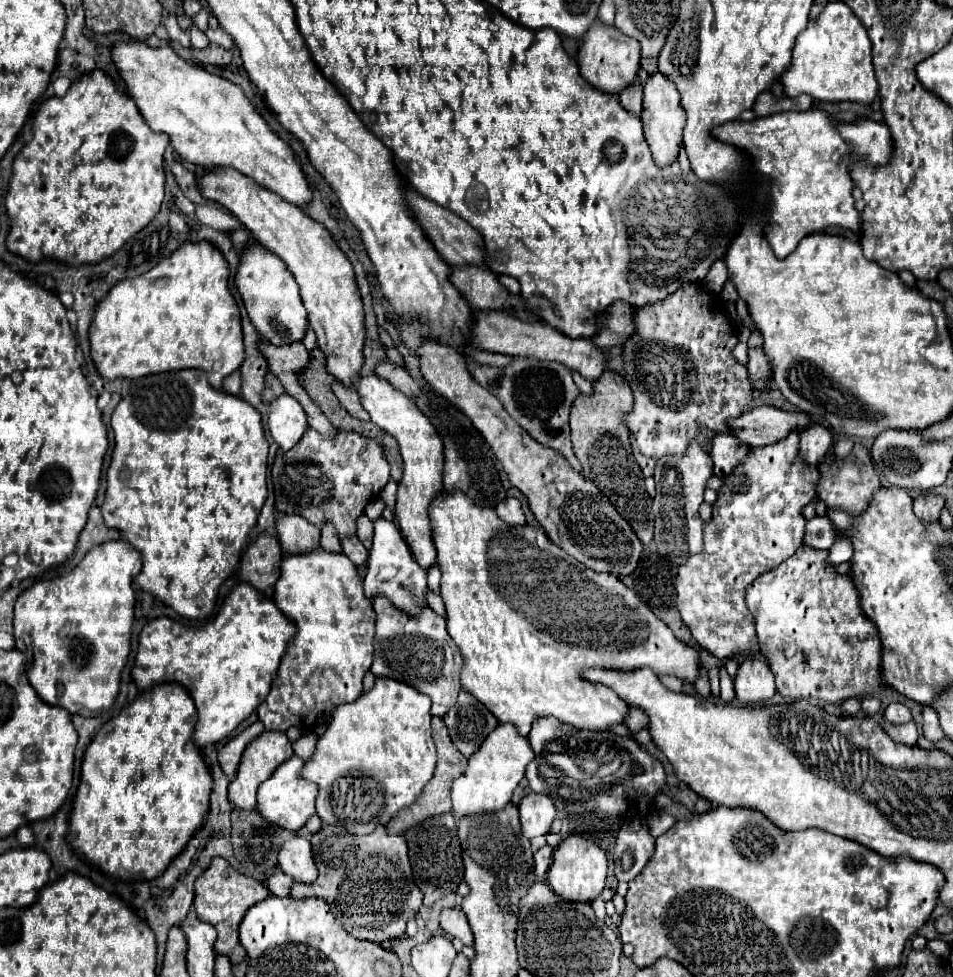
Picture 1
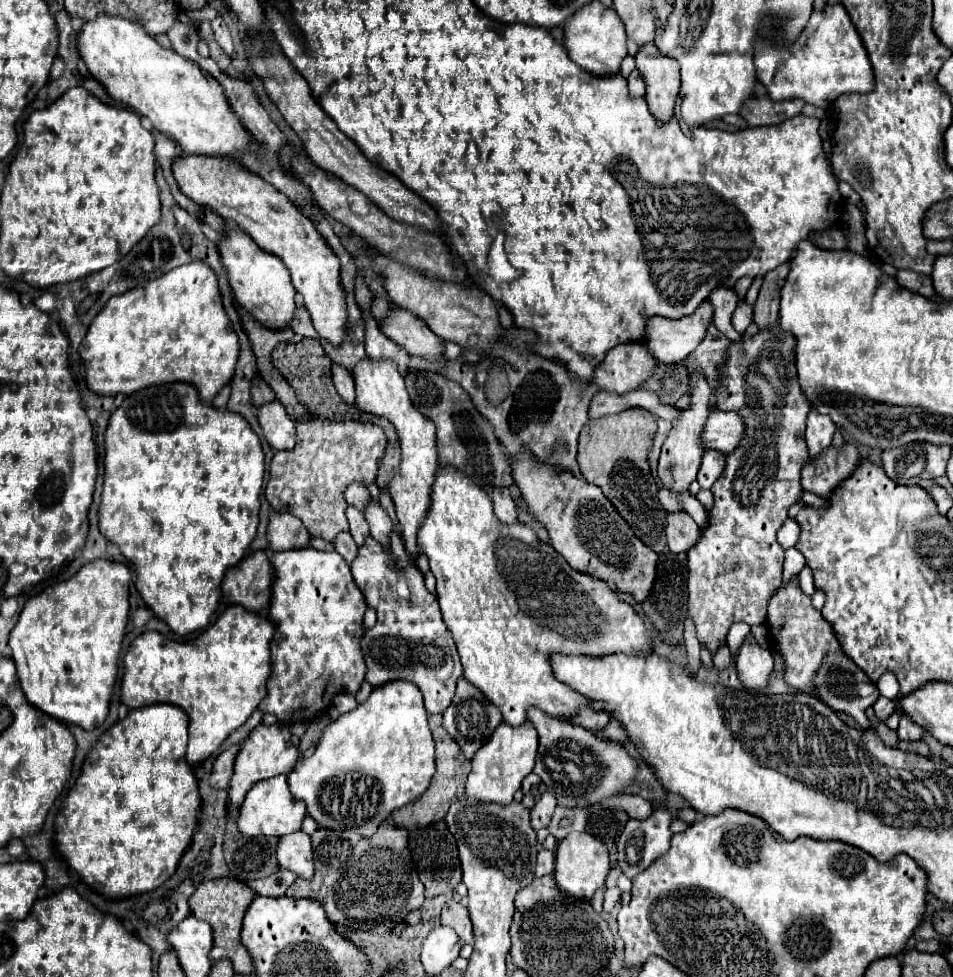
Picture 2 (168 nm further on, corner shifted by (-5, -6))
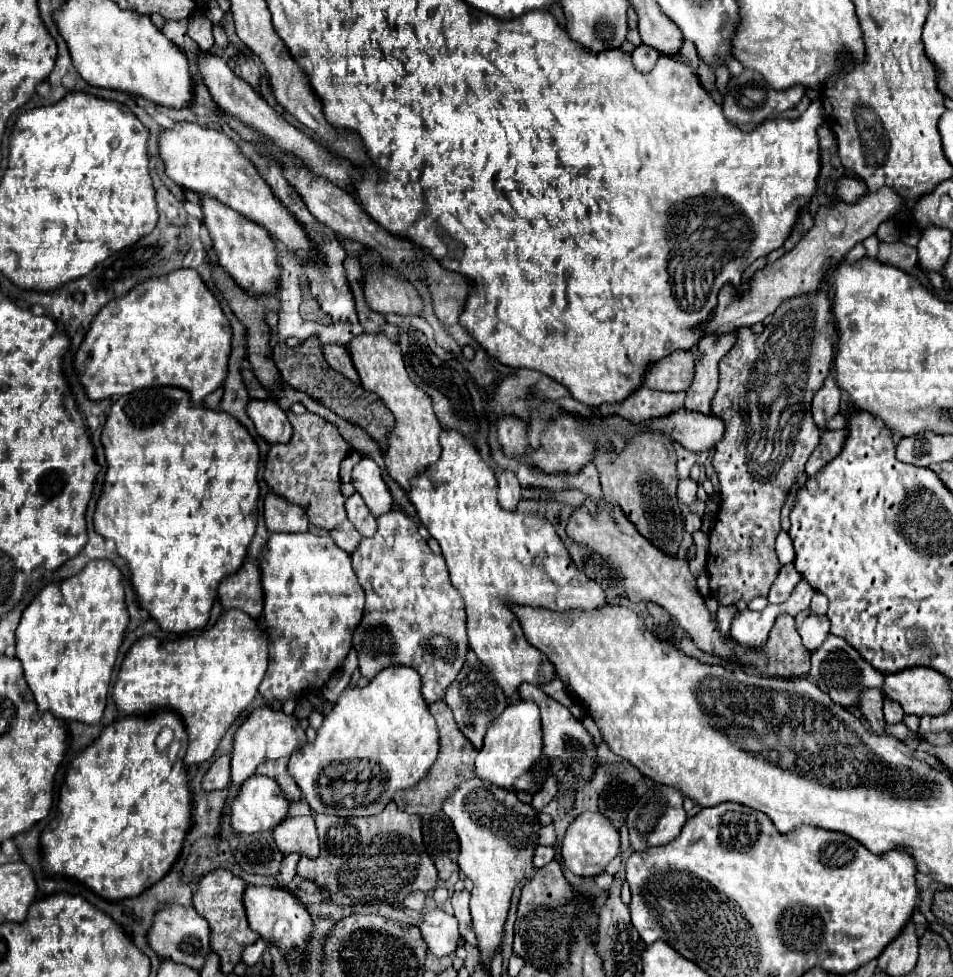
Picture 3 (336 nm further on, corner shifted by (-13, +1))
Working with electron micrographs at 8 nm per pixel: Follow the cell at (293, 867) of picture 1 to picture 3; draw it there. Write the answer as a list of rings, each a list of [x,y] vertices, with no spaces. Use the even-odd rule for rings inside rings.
[[[312,815],[284,819],[284,823],[274,827],[272,837],[284,855],[298,853],[314,859],[320,853],[318,833],[316,833]]]

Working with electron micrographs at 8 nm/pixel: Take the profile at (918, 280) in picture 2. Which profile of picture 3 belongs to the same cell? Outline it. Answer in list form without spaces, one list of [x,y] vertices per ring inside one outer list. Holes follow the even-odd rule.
[[[880,241],[880,249],[878,249],[878,261],[882,263],[890,263],[902,271],[912,271],[918,265],[918,253],[914,247],[904,245],[902,241],[898,243],[884,243]]]

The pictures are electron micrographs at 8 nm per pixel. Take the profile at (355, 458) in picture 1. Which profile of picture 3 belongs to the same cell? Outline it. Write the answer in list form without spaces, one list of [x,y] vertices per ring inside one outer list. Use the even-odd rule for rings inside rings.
[[[286,411],[288,421],[292,423],[292,439],[286,445],[272,445],[264,465],[264,479],[270,489],[288,499],[290,503],[298,503],[304,507],[312,525],[322,529],[334,529],[346,519],[344,511],[344,495],[340,493],[340,463],[350,453],[350,443],[342,439],[336,425],[328,423],[320,415],[302,413],[296,415]]]

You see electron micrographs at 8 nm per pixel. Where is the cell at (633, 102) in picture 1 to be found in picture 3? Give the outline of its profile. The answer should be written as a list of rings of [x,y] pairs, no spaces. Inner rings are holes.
[[[644,43],[638,45],[638,47],[634,47],[634,51],[632,51],[632,61],[634,61],[634,65],[636,65],[640,71],[652,69],[654,63],[658,61],[658,57],[660,57],[660,53],[658,53],[656,49],[644,45]]]

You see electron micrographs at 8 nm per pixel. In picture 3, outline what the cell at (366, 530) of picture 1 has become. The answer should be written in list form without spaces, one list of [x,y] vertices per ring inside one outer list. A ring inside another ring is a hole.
[[[352,495],[346,499],[346,515],[350,519],[350,523],[356,527],[356,531],[364,537],[372,537],[376,533],[376,519],[374,515],[368,511],[364,499],[360,495]]]

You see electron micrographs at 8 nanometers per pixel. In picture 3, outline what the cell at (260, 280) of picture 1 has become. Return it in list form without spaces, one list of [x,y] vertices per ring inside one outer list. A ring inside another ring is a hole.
[[[202,197],[200,207],[204,213],[202,223],[206,225],[210,233],[212,249],[216,251],[218,265],[224,267],[230,273],[230,277],[236,283],[240,283],[244,291],[248,291],[248,295],[274,293],[278,287],[278,279],[280,279],[280,265],[278,265],[276,245],[272,243],[268,231],[216,199]]]

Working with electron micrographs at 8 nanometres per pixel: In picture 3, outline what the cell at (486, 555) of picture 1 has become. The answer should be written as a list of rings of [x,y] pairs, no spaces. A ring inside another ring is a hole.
[[[442,431],[442,455],[436,463],[428,465],[426,471],[416,475],[410,483],[410,501],[418,511],[420,521],[428,527],[430,535],[440,543],[442,555],[448,565],[450,581],[460,591],[466,603],[466,629],[470,649],[480,657],[480,661],[490,669],[494,679],[500,683],[506,695],[518,691],[520,683],[528,681],[534,685],[542,685],[544,681],[554,679],[554,667],[546,661],[546,655],[536,647],[530,647],[524,639],[524,633],[518,625],[516,615],[504,603],[512,599],[520,605],[530,607],[546,607],[550,611],[574,611],[574,609],[596,609],[606,605],[602,587],[588,579],[582,571],[578,571],[570,561],[566,547],[556,535],[552,523],[540,513],[520,513],[520,511],[504,511],[496,501],[496,475],[486,461],[482,461],[476,447],[458,431]]]

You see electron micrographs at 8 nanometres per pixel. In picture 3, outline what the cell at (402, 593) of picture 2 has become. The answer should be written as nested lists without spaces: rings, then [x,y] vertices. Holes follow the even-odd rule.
[[[398,509],[380,515],[378,531],[374,537],[362,537],[356,551],[350,553],[352,569],[358,577],[360,587],[366,593],[364,617],[356,627],[352,647],[358,653],[358,669],[366,679],[372,679],[376,671],[390,667],[392,663],[402,663],[414,667],[422,679],[422,697],[426,703],[440,701],[448,689],[448,685],[456,679],[460,667],[464,665],[464,657],[468,651],[466,639],[466,611],[460,593],[452,589],[446,563],[442,555],[432,553],[424,537],[418,533],[418,525],[414,519],[404,515]]]

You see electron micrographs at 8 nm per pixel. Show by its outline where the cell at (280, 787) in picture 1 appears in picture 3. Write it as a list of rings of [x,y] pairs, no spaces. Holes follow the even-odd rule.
[[[252,775],[230,801],[230,823],[238,833],[258,833],[274,829],[286,819],[290,803],[274,779]]]

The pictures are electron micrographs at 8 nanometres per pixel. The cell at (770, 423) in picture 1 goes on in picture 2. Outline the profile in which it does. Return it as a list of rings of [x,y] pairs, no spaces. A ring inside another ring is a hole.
[[[714,412],[708,416],[702,432],[704,448],[714,448],[724,454],[730,454],[730,450],[734,450],[742,440],[744,440],[744,420],[740,418],[740,414]]]

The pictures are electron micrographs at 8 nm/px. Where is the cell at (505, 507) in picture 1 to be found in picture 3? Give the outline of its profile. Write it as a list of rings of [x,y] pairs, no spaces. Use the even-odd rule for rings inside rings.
[[[502,471],[498,477],[498,503],[506,511],[514,511],[518,501],[522,499],[520,495],[520,483],[512,471]]]

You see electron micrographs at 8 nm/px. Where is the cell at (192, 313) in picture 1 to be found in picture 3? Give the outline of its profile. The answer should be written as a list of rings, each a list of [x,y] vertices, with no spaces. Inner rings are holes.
[[[172,271],[172,275],[148,279],[148,283],[136,285],[128,295],[106,303],[92,319],[88,333],[74,355],[74,369],[90,401],[102,401],[144,387],[164,385],[188,391],[192,405],[202,405],[202,399],[216,391],[224,381],[230,339],[230,323],[200,275],[196,271]]]

